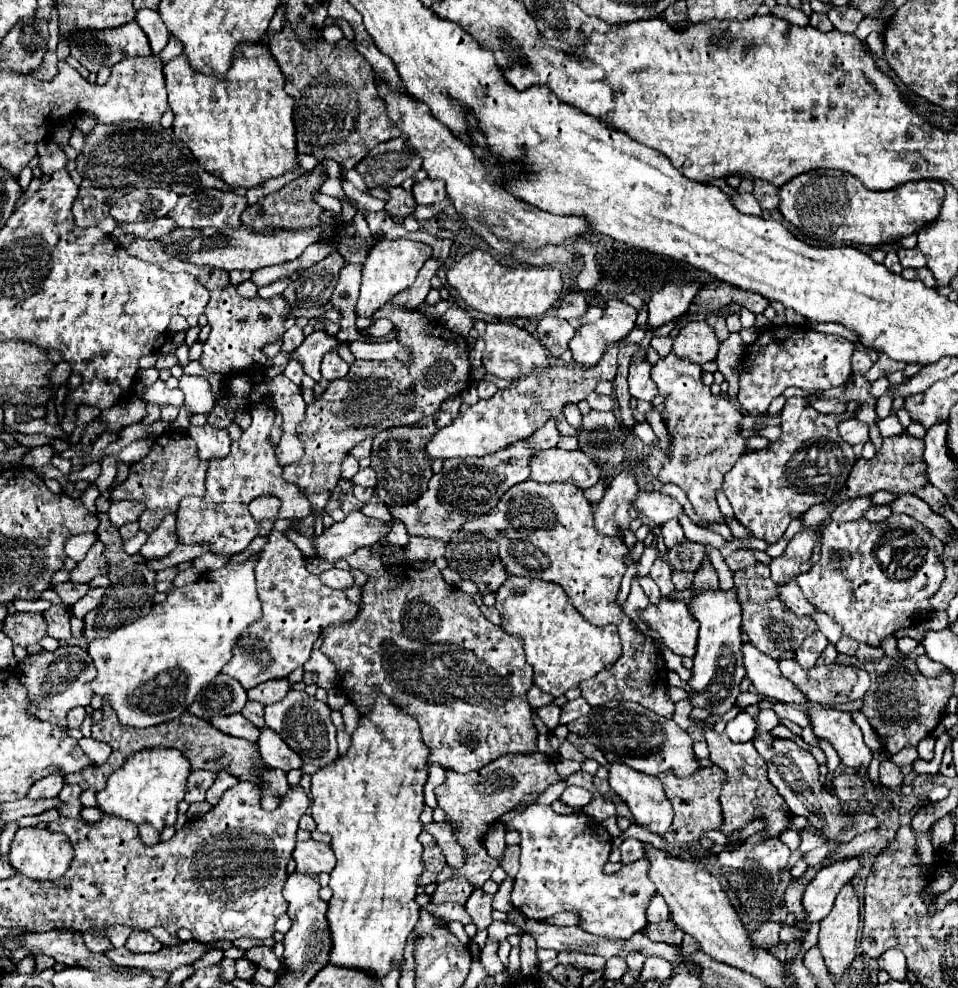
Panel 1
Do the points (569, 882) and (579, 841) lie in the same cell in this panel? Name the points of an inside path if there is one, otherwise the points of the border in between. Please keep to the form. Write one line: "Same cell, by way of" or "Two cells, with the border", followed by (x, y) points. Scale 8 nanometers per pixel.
Same cell, by way of (569, 860)

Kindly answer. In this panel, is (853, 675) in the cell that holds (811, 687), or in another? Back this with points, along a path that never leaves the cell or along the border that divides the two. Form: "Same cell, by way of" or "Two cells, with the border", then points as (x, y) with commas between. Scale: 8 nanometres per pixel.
Same cell, by way of (818, 695)

